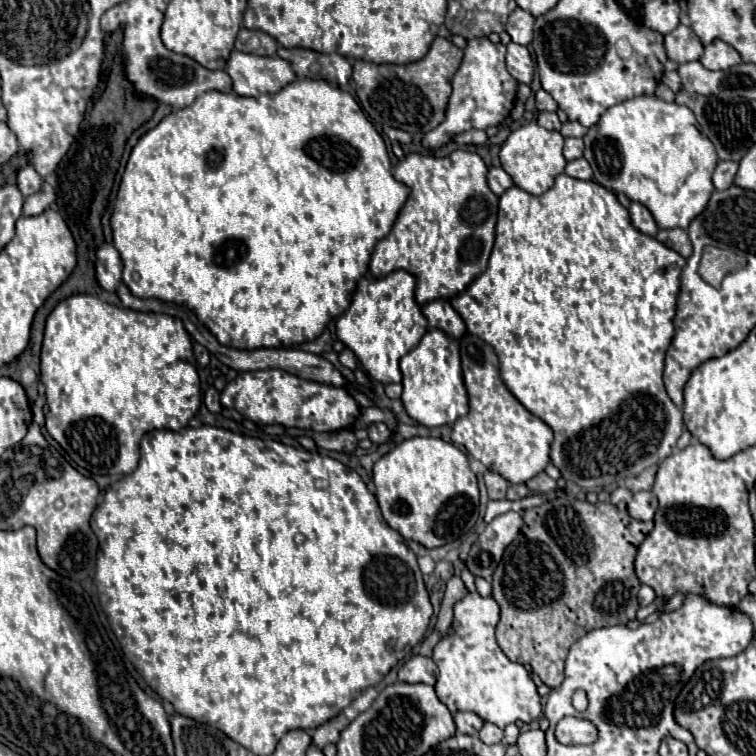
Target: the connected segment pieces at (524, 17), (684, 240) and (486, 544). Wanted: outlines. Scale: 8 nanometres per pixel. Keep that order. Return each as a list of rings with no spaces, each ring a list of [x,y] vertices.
[[[516,8],[506,24],[506,32],[512,36],[512,42],[528,46],[532,40],[532,28],[534,28],[534,16],[522,8]]]
[[[672,228],[672,230],[660,230],[656,234],[656,238],[660,242],[664,242],[668,248],[676,250],[678,254],[682,254],[684,258],[688,258],[692,254],[692,244],[690,244],[690,238],[686,234],[686,230],[682,228]]]
[[[506,512],[502,516],[496,516],[486,526],[486,530],[478,536],[478,544],[486,554],[490,554],[494,562],[500,562],[506,546],[518,536],[520,528],[522,528],[522,514]]]

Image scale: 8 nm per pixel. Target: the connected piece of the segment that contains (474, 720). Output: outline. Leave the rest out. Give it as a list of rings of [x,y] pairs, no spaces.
[[[456,712],[454,722],[456,722],[458,732],[468,734],[468,736],[478,736],[480,728],[484,726],[484,720],[472,712]]]

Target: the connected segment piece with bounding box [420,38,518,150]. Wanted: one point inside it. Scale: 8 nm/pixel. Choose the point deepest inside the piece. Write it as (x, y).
(483, 93)

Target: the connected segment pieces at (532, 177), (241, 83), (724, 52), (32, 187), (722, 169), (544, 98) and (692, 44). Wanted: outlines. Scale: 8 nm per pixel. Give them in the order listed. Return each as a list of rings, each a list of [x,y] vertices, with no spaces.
[[[530,122],[520,126],[506,138],[498,156],[500,156],[502,168],[518,188],[526,190],[528,194],[540,196],[554,184],[554,178],[564,172],[566,158],[562,156],[562,144],[564,144],[564,138],[560,132],[550,132],[542,128],[538,122]]]
[[[234,50],[230,54],[230,58],[226,62],[226,74],[232,78],[232,88],[238,96],[256,96],[256,94],[264,94],[264,92],[276,92],[276,90],[280,90],[280,86],[286,86],[292,80],[296,80],[294,70],[280,56],[272,56],[272,58],[254,56],[254,54],[238,52],[238,50]]]
[[[716,40],[704,48],[700,62],[708,70],[728,70],[728,68],[740,64],[742,60],[740,60],[740,54],[732,46]]]
[[[24,166],[20,172],[18,172],[18,188],[24,196],[30,196],[34,192],[38,192],[44,184],[44,178],[32,168],[32,166]]]
[[[720,162],[714,170],[714,176],[712,176],[712,184],[718,192],[724,192],[728,190],[732,184],[734,184],[734,176],[738,172],[738,164],[736,162]]]
[[[538,90],[538,92],[536,92],[536,104],[534,104],[534,108],[536,108],[538,112],[542,112],[542,110],[556,112],[558,104],[556,104],[556,100],[554,100],[554,98],[552,98],[548,92],[544,92],[544,90]]]
[[[680,24],[676,30],[672,30],[672,34],[664,36],[664,46],[666,46],[668,58],[678,64],[698,60],[702,54],[702,44],[696,38],[694,30],[684,24]]]

